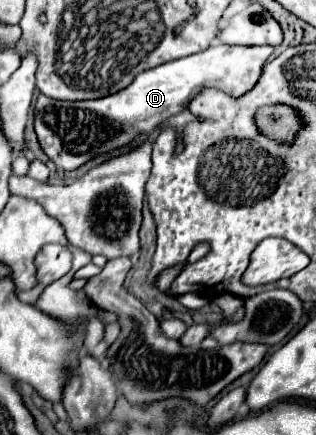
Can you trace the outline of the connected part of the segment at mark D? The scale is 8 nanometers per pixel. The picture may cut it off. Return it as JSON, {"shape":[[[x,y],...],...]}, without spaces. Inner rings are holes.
{"shape":[[[208,46],[206,50],[202,50],[198,54],[190,54],[186,58],[178,58],[178,60],[160,64],[158,68],[140,72],[140,76],[136,76],[130,86],[126,86],[124,90],[120,90],[116,94],[104,96],[104,98],[80,100],[80,102],[60,102],[60,100],[46,98],[44,94],[38,94],[38,104],[34,106],[34,130],[38,136],[38,144],[44,150],[44,154],[56,164],[56,168],[76,170],[78,166],[92,160],[94,156],[100,156],[108,150],[124,146],[124,144],[132,142],[140,132],[148,134],[154,126],[164,124],[170,116],[182,112],[188,106],[190,98],[196,92],[200,92],[202,88],[212,86],[230,96],[246,94],[256,84],[260,70],[272,52],[274,52],[272,46]]]}

